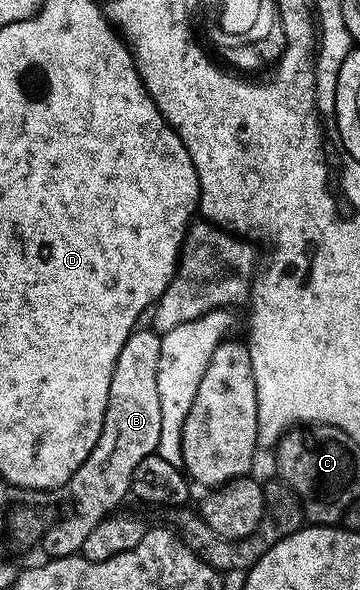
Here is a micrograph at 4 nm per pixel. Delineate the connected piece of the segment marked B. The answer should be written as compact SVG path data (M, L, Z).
M147 327L132 332L121 347L110 380L109 403L106 404L101 436L67 486L75 513L63 516L52 526L50 524L40 537L39 548L46 558L76 556L93 527L110 516L130 494L132 473L137 463L158 450L161 437L161 401L157 392L160 353L161 335Z

